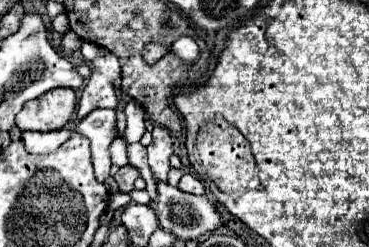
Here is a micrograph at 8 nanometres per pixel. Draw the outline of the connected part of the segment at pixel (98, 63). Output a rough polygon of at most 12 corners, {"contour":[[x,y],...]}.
{"contour":[[86,41],[92,75],[78,101],[78,119],[96,107],[116,109],[120,63]]}

